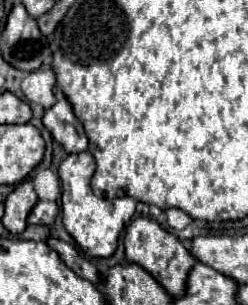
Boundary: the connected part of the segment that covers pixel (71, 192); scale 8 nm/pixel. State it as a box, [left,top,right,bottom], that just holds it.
[58,151,136,257]

